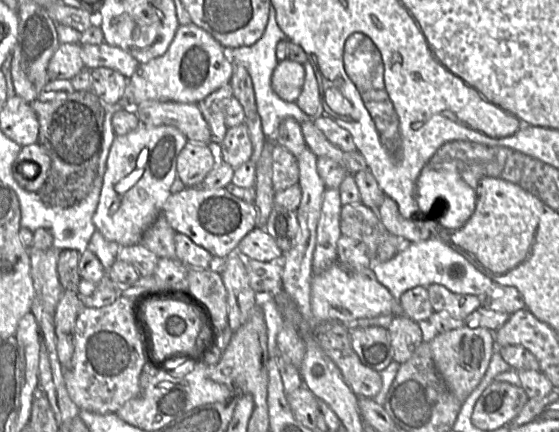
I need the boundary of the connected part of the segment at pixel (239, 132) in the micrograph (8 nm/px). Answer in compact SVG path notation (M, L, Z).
M245 122L228 128L222 143L216 148L219 162L225 162L234 169L250 160L252 151L252 143Z

